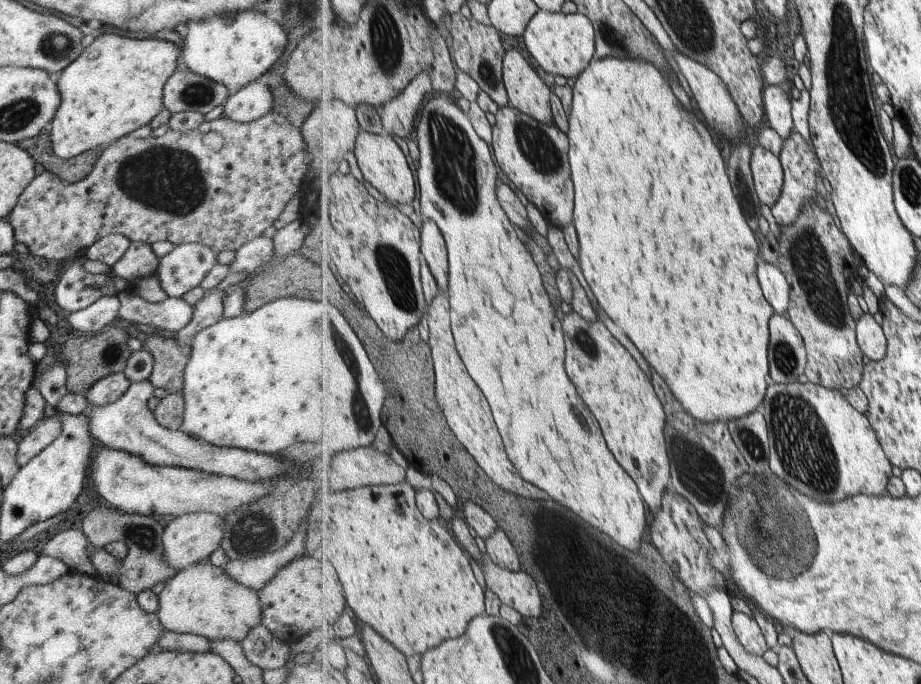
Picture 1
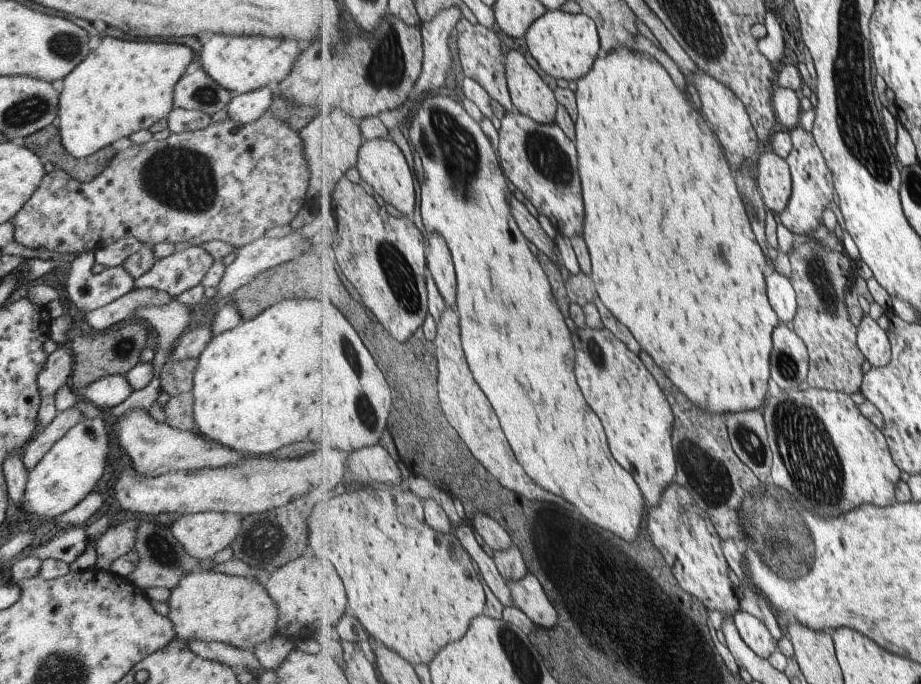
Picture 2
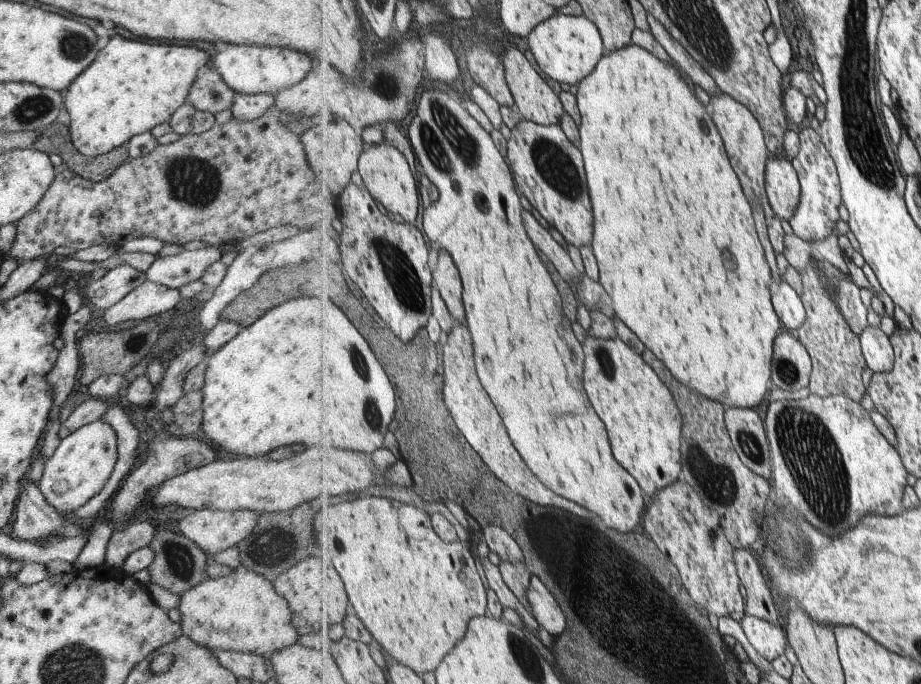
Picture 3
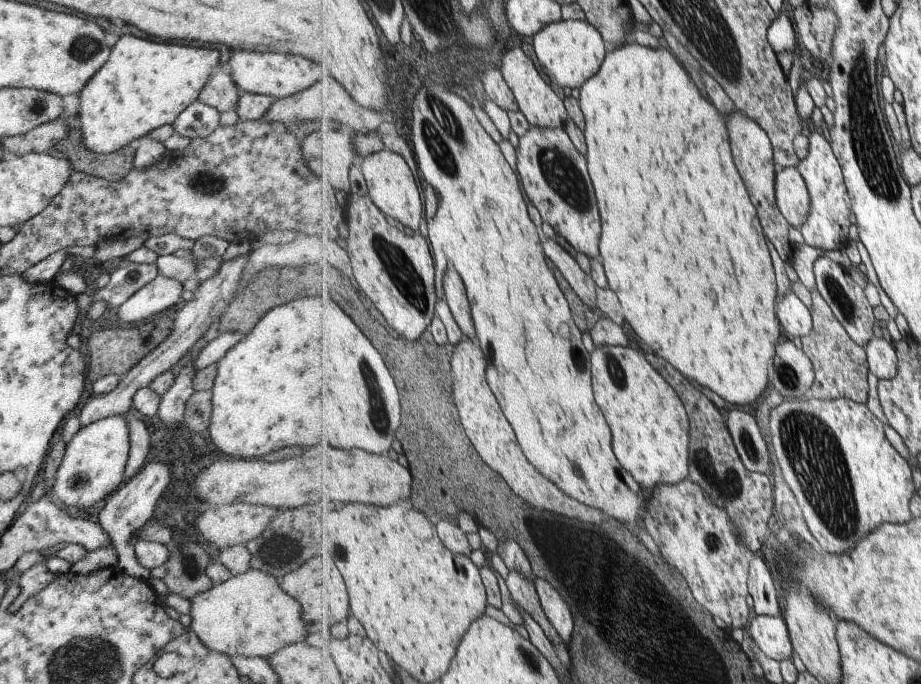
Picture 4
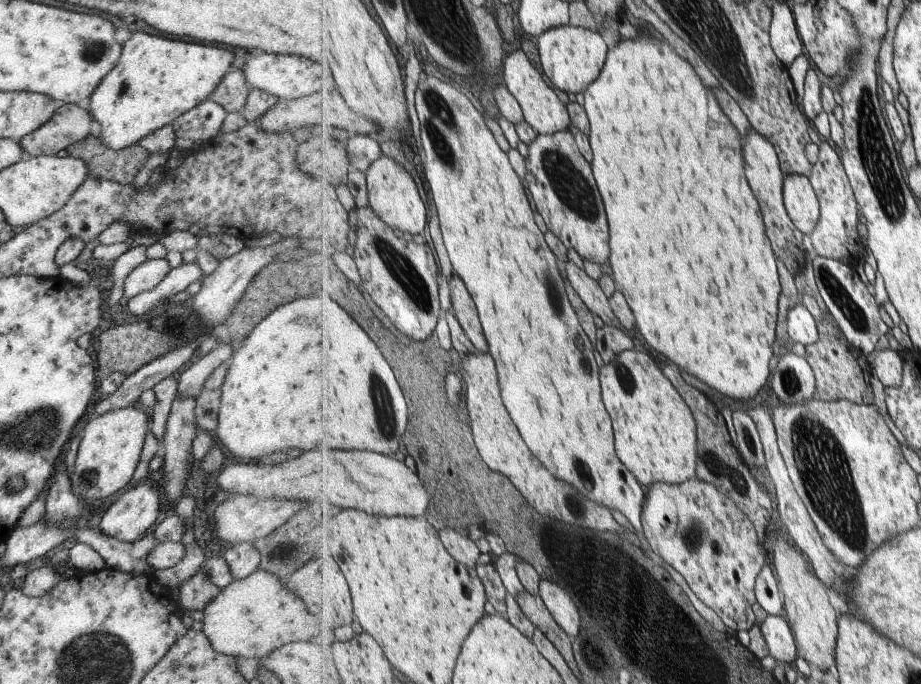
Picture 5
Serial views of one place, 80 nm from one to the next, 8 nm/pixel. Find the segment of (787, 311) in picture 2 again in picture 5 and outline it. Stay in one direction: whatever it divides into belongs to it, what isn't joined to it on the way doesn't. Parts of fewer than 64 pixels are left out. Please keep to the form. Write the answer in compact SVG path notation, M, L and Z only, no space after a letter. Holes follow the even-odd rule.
M800 303L788 312L787 322L787 330L793 342L800 342L808 347L820 339L818 324L803 304Z

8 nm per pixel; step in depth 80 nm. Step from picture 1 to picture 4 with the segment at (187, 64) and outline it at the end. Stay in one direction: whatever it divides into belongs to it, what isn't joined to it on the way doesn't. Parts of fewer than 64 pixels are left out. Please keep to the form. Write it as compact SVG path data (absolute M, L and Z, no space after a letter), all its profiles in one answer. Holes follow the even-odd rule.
M233 50L229 60L230 75L241 92L269 95L275 99L290 97L292 94L309 88L325 74L319 67L311 64L311 60L293 56L293 54L261 54L261 52L245 52Z

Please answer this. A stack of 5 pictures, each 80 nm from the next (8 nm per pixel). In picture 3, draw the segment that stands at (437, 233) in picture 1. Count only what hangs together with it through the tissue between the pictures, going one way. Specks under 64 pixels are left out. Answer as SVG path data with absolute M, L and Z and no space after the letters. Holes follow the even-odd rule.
M438 251L437 266L434 270L434 282L439 286L443 300L457 322L467 324L465 306L463 306L463 284L453 257L447 252Z

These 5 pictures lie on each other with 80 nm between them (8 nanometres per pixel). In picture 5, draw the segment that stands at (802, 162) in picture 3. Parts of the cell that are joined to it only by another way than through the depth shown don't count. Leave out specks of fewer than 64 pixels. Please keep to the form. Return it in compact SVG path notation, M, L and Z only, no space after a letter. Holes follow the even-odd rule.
M827 141L822 142L819 146L821 149L820 161L814 165L809 178L820 198L822 216L817 228L809 234L809 237L812 238L816 254L853 264L865 254L865 245L861 244L861 236L859 236L856 194L853 194L853 188L845 174L841 156L835 152L831 144L827 144Z

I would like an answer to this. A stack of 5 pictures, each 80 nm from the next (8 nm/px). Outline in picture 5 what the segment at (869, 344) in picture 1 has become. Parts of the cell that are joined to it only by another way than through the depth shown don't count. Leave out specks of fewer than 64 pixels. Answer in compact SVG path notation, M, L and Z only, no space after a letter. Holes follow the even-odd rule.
M883 350L875 353L872 365L874 374L884 387L899 388L904 381L904 358L899 350Z

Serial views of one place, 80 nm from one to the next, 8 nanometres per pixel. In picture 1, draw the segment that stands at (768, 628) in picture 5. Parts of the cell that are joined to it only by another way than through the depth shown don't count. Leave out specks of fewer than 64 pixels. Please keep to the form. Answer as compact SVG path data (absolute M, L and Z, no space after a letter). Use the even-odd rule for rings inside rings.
M739 611L733 612L732 620L735 634L737 634L739 642L743 644L743 648L755 656L763 657L765 652L769 651L769 646L767 646L767 640L763 636L763 630L757 624L757 620L751 618L749 614Z

